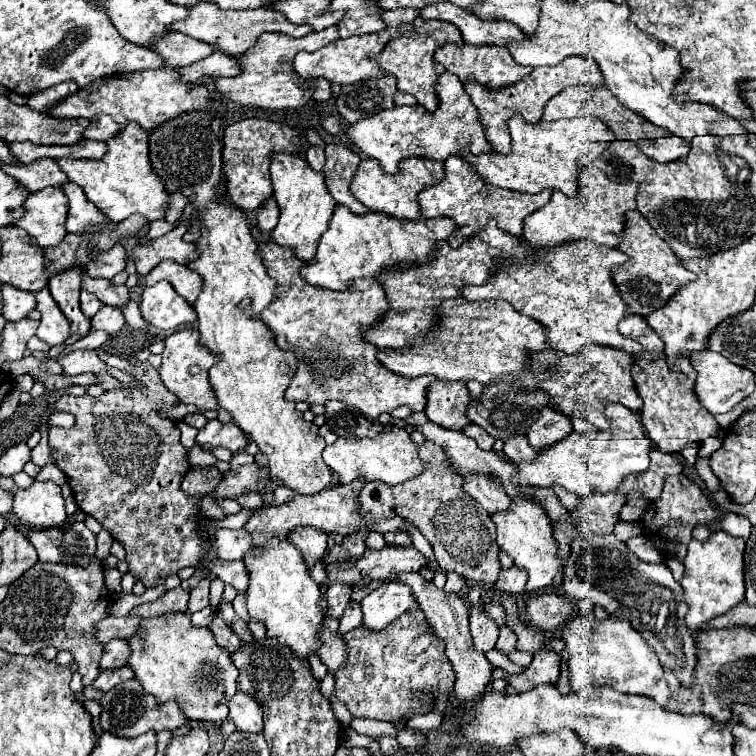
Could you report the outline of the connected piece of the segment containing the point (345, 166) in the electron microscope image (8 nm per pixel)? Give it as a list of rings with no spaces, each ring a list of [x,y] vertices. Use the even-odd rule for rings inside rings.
[[[328,144],[324,152],[326,152],[324,178],[330,194],[338,204],[346,206],[350,212],[364,216],[368,208],[350,194],[350,182],[358,170],[360,156],[344,144]]]

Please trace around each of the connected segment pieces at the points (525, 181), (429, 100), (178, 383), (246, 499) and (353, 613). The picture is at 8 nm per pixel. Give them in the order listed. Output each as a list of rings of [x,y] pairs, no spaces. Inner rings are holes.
[[[516,114],[508,120],[510,136],[512,136],[512,154],[504,156],[498,152],[480,154],[480,156],[464,156],[470,164],[476,166],[476,172],[490,180],[490,184],[516,190],[522,194],[536,194],[546,188],[560,190],[568,198],[580,196],[578,190],[578,160],[584,156],[596,158],[608,148],[610,142],[620,140],[602,120],[596,116],[570,118],[558,122],[542,122],[542,124],[526,124]]]
[[[416,18],[410,24],[410,28],[412,26],[416,30],[412,36],[394,38],[392,42],[388,42],[384,52],[380,52],[380,56],[376,56],[376,60],[378,60],[378,64],[382,64],[382,68],[386,72],[390,72],[398,80],[398,90],[416,96],[418,104],[422,104],[428,112],[436,112],[436,106],[438,106],[436,82],[438,82],[438,76],[444,72],[444,68],[440,68],[440,64],[434,62],[434,54],[444,44],[464,44],[464,40],[462,40],[460,30],[450,22]]]
[[[182,328],[164,340],[160,376],[182,404],[194,404],[200,410],[216,410],[218,402],[208,382],[208,370],[219,360],[219,356],[206,356],[206,352],[202,352],[202,348],[198,346],[198,332],[194,328]]]
[[[250,492],[250,494],[244,494],[244,496],[238,496],[236,498],[238,504],[242,508],[260,508],[264,502],[262,502],[262,496],[258,492]]]
[[[350,600],[344,616],[340,618],[340,634],[346,634],[348,630],[358,626],[362,626],[362,608],[356,600]]]

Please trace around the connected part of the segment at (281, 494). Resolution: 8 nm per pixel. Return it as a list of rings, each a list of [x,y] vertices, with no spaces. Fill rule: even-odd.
[[[282,486],[282,488],[276,488],[272,494],[274,494],[274,498],[272,498],[272,502],[270,502],[270,504],[274,504],[274,506],[286,504],[286,502],[294,500],[294,496],[296,496],[296,492],[294,492],[294,490],[288,490],[286,486]]]

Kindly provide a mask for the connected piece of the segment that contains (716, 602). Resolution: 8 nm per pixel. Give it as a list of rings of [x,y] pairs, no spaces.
[[[724,530],[712,532],[706,542],[692,540],[688,544],[688,554],[684,560],[686,572],[682,578],[684,600],[688,604],[686,626],[692,634],[698,634],[704,624],[714,620],[716,616],[726,614],[732,606],[744,600],[744,540],[726,534]]]

